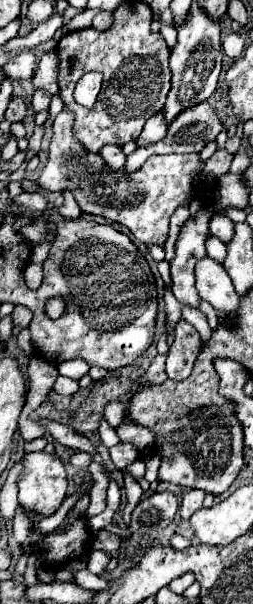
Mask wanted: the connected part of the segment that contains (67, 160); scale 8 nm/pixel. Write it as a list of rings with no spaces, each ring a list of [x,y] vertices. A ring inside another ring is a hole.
[[[63,110],[55,118],[47,164],[39,172],[37,186],[45,192],[71,190],[83,212],[103,216],[111,222],[127,226],[145,246],[163,246],[169,238],[169,220],[173,212],[183,204],[189,206],[195,198],[201,202],[207,200],[207,196],[213,198],[215,192],[213,186],[209,186],[207,178],[211,176],[213,180],[219,180],[229,172],[229,166],[233,162],[233,154],[229,154],[225,148],[217,150],[205,162],[199,162],[199,154],[165,154],[151,156],[137,172],[125,174],[123,168],[107,168],[99,154],[85,150],[73,136],[73,122],[75,116],[71,110]]]

